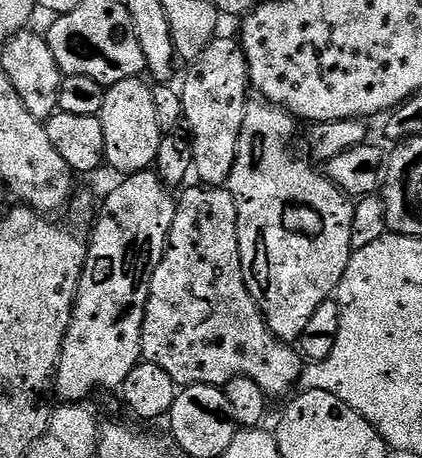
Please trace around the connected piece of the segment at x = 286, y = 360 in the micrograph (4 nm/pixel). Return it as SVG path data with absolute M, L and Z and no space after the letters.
M186 186L180 192L163 261L159 261L159 269L155 269L151 277L149 304L141 334L141 358L146 363L159 365L178 388L195 385L224 388L235 377L246 375L262 387L266 395L288 396L294 390L292 387L302 382L303 356L296 346L271 333L255 297L251 297L247 289L239 257L235 197L225 187L196 186Z

